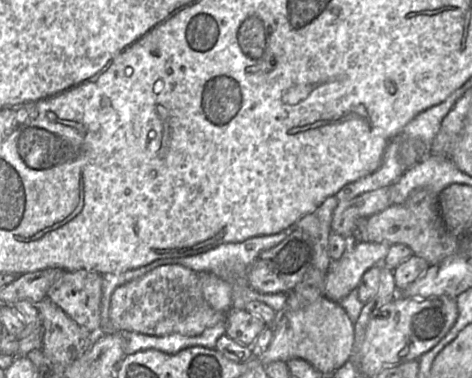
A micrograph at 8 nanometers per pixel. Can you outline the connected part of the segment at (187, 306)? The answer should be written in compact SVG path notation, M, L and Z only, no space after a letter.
M179 264L158 266L147 274L117 287L109 309L110 329L122 333L196 336L223 322L226 313L214 310L204 299L198 273Z

